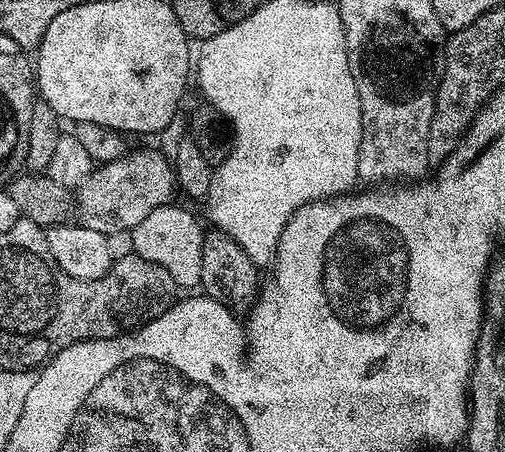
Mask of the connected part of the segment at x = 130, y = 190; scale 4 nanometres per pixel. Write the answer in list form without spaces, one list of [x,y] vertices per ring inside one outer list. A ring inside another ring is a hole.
[[[137,149],[124,157],[98,164],[80,186],[79,221],[106,235],[133,230],[143,223],[155,207],[163,207],[174,200],[175,174],[170,158],[157,149]],[[81,213],[81,217],[80,217]]]

